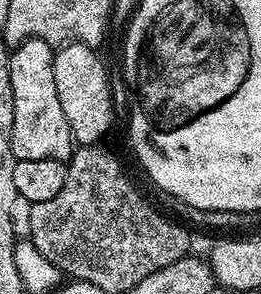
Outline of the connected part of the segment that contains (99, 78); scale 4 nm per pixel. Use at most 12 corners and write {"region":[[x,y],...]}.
{"region":[[97,51],[53,53],[54,85],[73,143],[112,126],[112,86]]}

